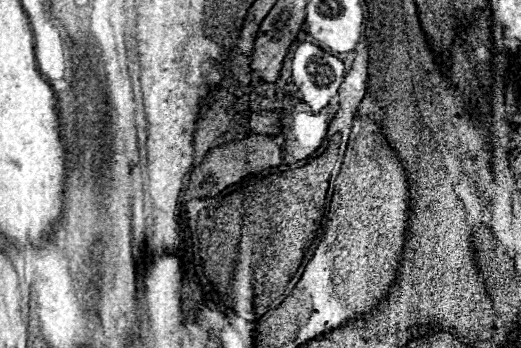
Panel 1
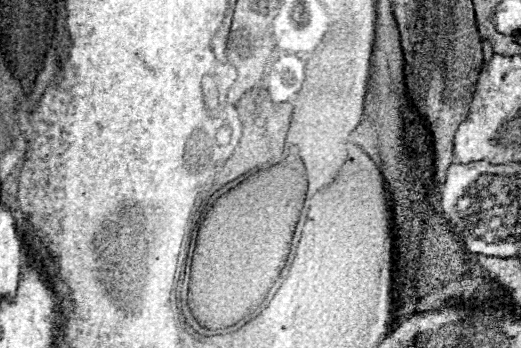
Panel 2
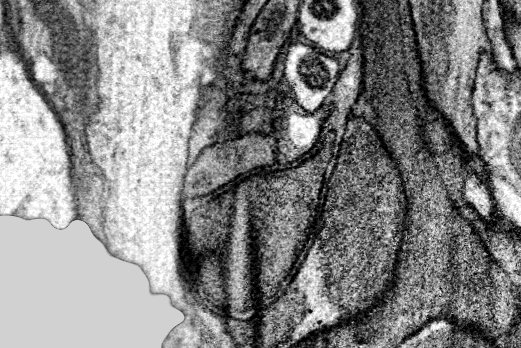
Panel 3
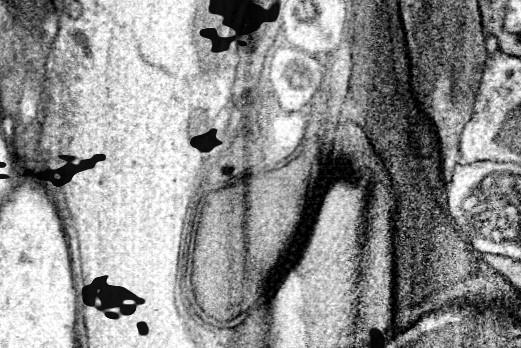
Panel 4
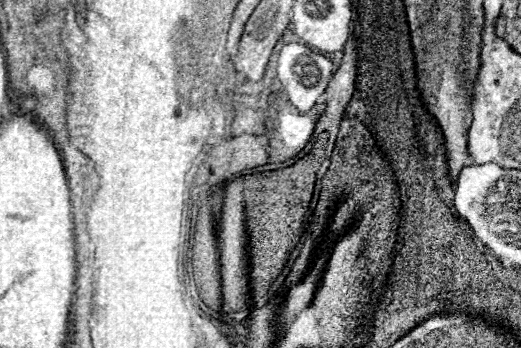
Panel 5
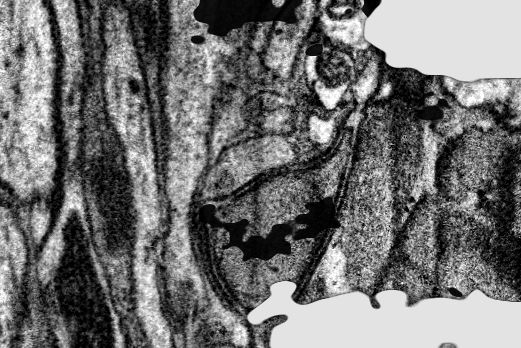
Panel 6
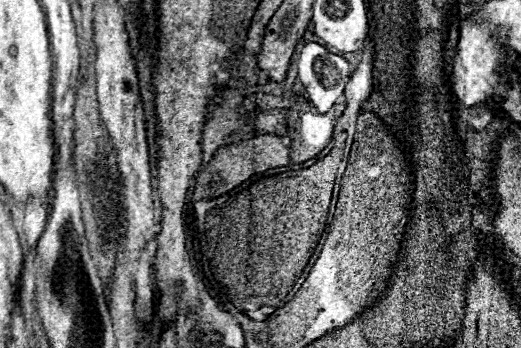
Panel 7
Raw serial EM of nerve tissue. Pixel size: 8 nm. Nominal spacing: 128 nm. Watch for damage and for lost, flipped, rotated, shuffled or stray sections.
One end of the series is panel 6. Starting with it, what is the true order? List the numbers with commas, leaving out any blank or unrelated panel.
6, 7, 1, 3, 5, 4, 2

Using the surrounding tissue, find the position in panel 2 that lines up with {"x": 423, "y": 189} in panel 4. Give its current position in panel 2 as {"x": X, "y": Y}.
{"x": 423, "y": 189}

